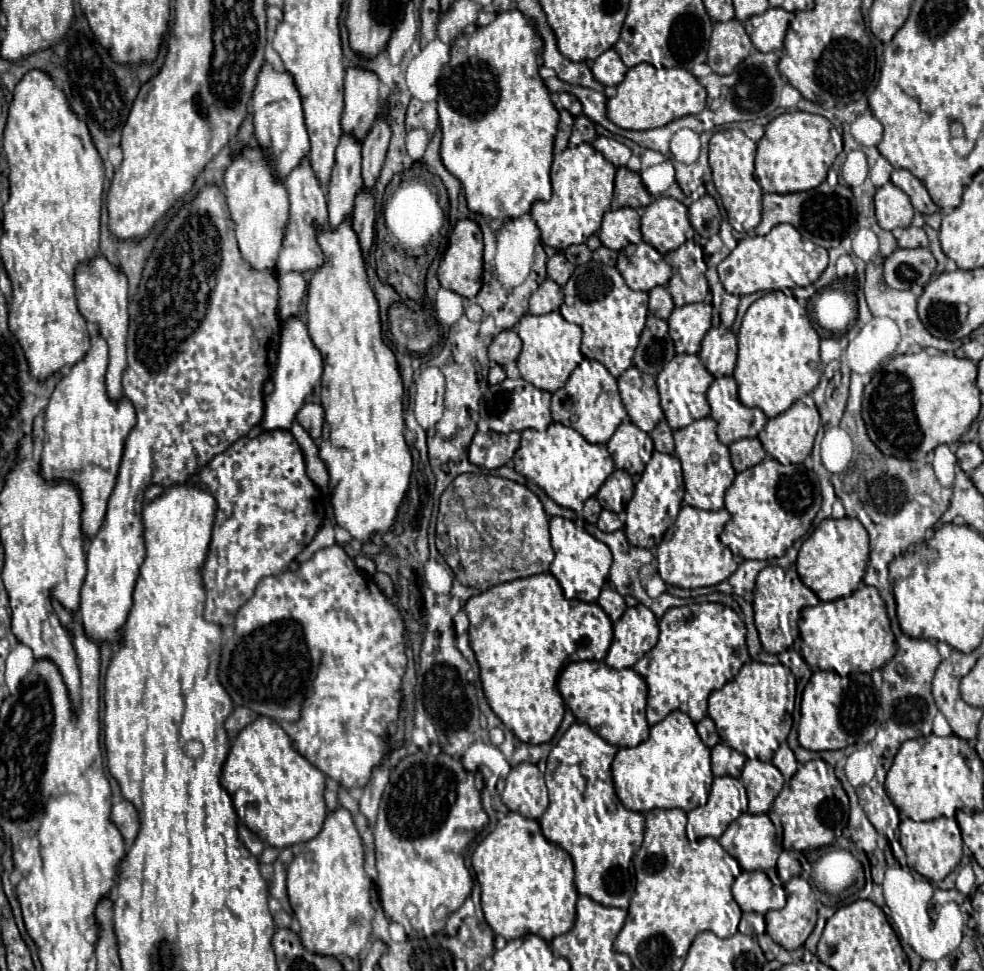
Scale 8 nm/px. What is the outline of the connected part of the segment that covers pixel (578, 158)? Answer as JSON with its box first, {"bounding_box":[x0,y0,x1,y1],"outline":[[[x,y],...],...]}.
{"bounding_box":[530,144,616,250],"outline":[[[578,144],[576,148],[566,148],[562,154],[554,156],[552,162],[552,200],[536,202],[530,210],[534,222],[542,232],[542,242],[556,250],[566,250],[572,244],[582,244],[588,236],[600,230],[604,212],[612,202],[616,166],[606,162],[592,144]]]}

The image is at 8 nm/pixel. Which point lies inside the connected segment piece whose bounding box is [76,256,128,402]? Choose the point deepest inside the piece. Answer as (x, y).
(102, 292)

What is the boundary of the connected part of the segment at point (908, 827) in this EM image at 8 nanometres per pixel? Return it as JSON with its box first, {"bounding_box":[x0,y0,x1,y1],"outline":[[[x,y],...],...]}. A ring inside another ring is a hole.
{"bounding_box":[900,818,962,882],"outline":[[[906,818],[900,826],[900,844],[906,852],[908,866],[930,882],[944,880],[950,872],[956,870],[962,858],[962,836],[954,818],[936,818],[928,822],[914,822]]]}

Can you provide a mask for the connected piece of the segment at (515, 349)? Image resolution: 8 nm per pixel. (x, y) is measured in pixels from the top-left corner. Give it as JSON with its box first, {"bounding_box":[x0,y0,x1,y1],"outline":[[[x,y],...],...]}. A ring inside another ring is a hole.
{"bounding_box":[488,330,522,366],"outline":[[[504,330],[498,336],[494,336],[488,354],[492,362],[506,366],[508,362],[514,362],[518,358],[520,350],[522,350],[522,340],[518,338],[518,334],[514,330]]]}

